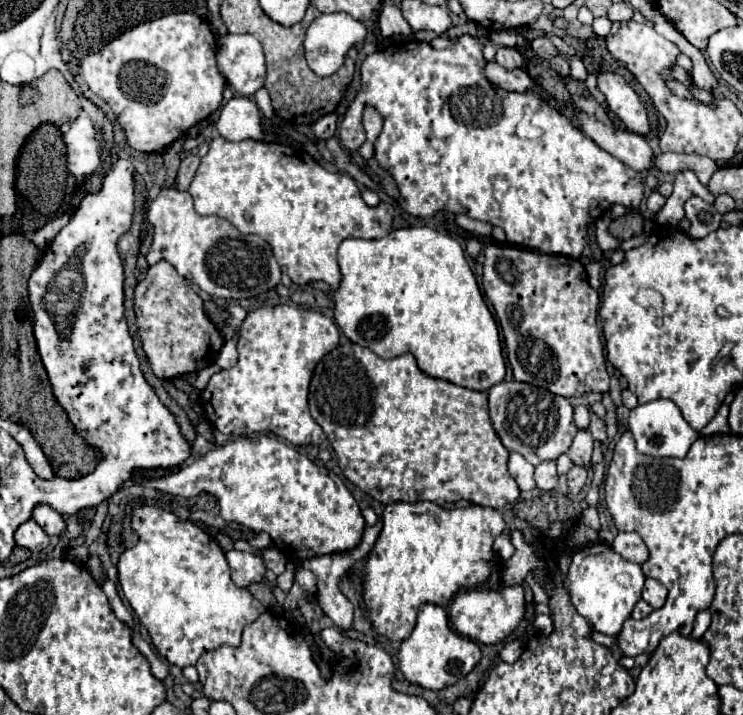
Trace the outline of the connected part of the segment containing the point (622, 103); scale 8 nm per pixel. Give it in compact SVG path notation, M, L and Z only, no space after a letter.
M611 72L599 74L597 82L599 90L605 90L605 100L610 110L620 118L626 129L646 135L650 130L647 111L631 84L623 76Z

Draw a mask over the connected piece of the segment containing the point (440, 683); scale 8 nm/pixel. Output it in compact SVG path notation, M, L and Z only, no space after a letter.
M423 604L423 608L419 608L415 628L411 636L401 642L401 648L397 654L399 670L405 676L405 680L409 684L417 684L427 690L441 690L465 678L475 668L479 658L481 658L479 644L475 644L469 638L459 636L449 626L447 610L435 604Z

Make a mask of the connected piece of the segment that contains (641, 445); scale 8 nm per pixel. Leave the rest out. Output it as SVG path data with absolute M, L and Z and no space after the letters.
M653 400L647 404L641 404L631 410L629 414L629 430L635 436L637 450L647 456L655 458L683 458L689 450L689 446L697 440L697 432L685 422L683 414L671 400Z

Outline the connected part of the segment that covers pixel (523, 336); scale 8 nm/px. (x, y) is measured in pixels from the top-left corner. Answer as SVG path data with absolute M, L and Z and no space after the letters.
M489 244L485 248L483 290L499 318L515 380L547 388L563 398L609 392L609 374L605 370L605 354L597 328L599 294L589 286L587 272L579 260L559 254L537 254L533 250L521 250L519 246Z

